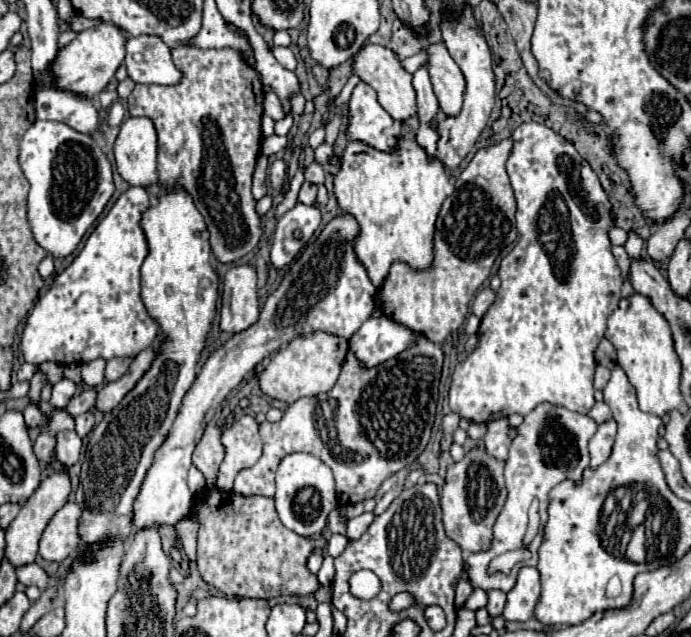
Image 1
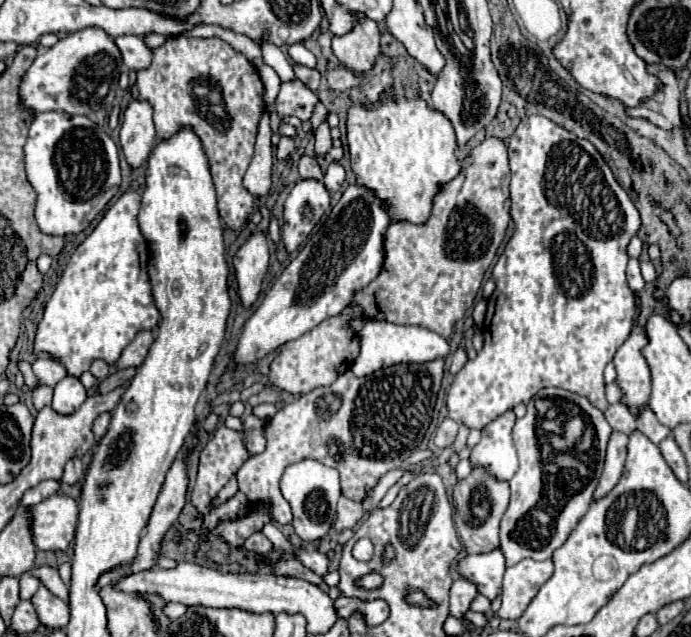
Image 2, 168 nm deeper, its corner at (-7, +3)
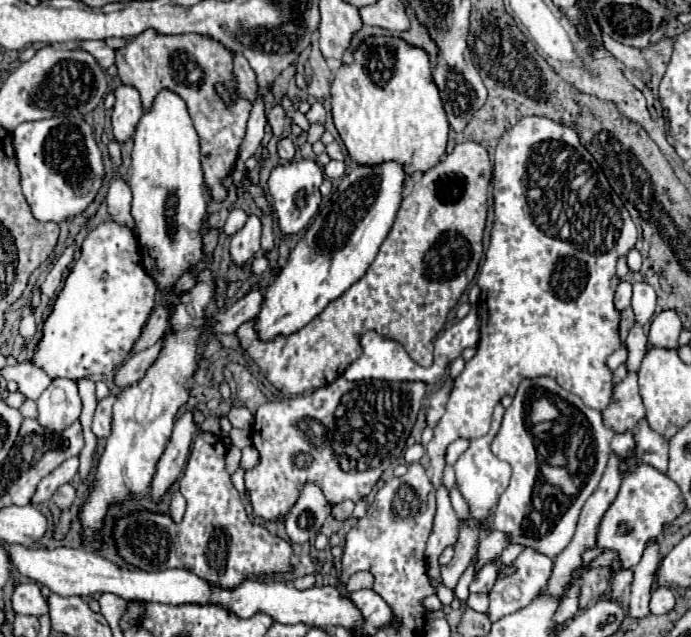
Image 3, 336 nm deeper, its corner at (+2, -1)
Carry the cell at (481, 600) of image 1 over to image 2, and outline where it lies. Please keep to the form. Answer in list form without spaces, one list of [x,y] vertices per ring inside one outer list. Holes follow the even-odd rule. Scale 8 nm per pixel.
[[[456,579],[450,589],[450,615],[462,617],[470,609],[470,601],[478,595],[478,589],[474,583],[466,579]]]

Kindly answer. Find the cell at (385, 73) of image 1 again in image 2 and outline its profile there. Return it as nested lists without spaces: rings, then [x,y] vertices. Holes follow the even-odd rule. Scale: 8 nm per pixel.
[[[354,13],[356,25],[346,35],[332,35],[332,53],[344,63],[348,69],[362,73],[370,69],[380,55],[380,31],[376,21],[362,17],[362,13]]]

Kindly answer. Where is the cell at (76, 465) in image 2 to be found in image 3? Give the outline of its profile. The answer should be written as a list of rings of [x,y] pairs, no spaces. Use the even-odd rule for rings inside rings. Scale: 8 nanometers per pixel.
[[[65,483],[65,485],[61,485],[59,489],[57,489],[57,493],[53,495],[53,501],[61,507],[61,509],[67,509],[67,507],[71,507],[71,503],[75,501],[75,487],[71,485],[71,483]]]

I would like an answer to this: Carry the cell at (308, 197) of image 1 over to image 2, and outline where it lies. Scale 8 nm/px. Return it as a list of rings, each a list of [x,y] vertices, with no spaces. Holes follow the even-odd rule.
[[[302,155],[298,159],[298,171],[300,171],[300,177],[304,177],[304,179],[322,179],[324,177],[316,159],[308,157],[308,155]]]

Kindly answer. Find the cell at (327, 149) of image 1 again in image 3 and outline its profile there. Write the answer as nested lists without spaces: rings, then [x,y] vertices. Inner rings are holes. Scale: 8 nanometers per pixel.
[[[331,160],[324,167],[324,173],[331,179],[341,178],[345,175],[345,164],[342,161]]]

